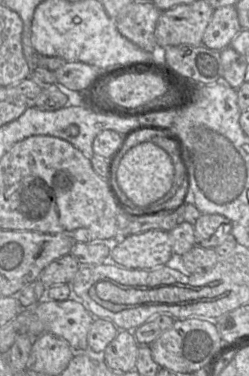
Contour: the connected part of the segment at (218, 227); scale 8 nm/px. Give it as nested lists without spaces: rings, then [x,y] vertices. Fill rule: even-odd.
[[[202,214],[194,223],[196,246],[215,248],[232,232],[231,221],[219,214]]]

